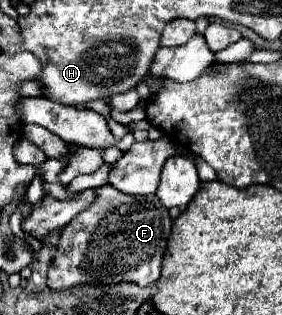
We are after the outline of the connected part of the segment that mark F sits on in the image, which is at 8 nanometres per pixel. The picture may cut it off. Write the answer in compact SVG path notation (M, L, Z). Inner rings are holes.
M111 184L93 190L93 204L61 230L61 244L57 244L57 252L53 254L47 286L55 292L79 284L131 282L137 286L153 286L161 276L161 260L171 234L167 208L153 194L131 196Z

